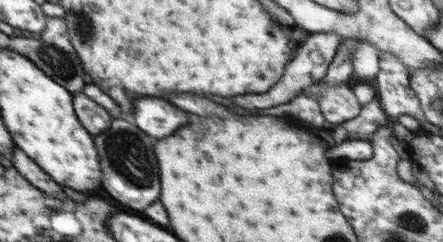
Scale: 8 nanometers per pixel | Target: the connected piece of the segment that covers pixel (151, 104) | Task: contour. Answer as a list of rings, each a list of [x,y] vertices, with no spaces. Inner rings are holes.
[[[143,97],[135,101],[135,123],[151,137],[163,139],[167,135],[173,135],[187,121],[189,113],[183,113],[183,109],[171,105],[165,99]]]

